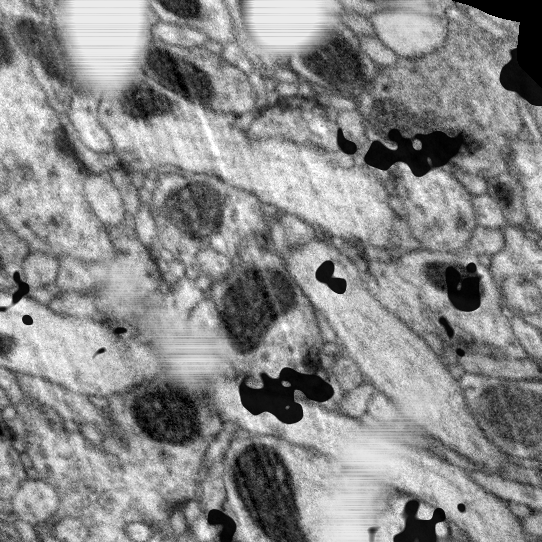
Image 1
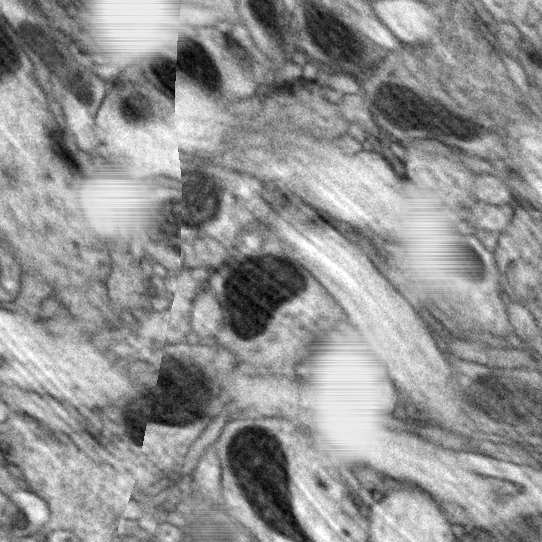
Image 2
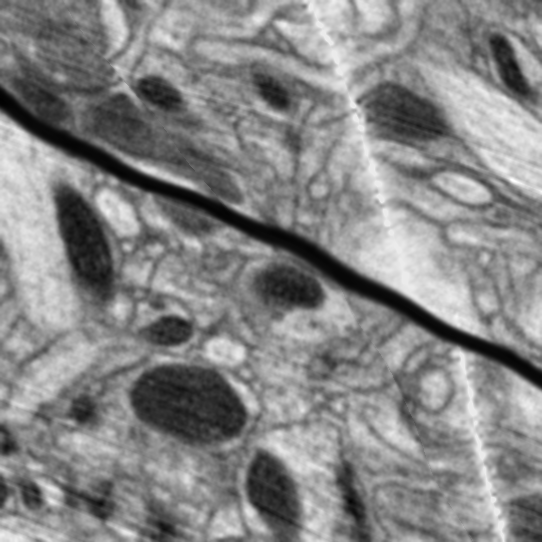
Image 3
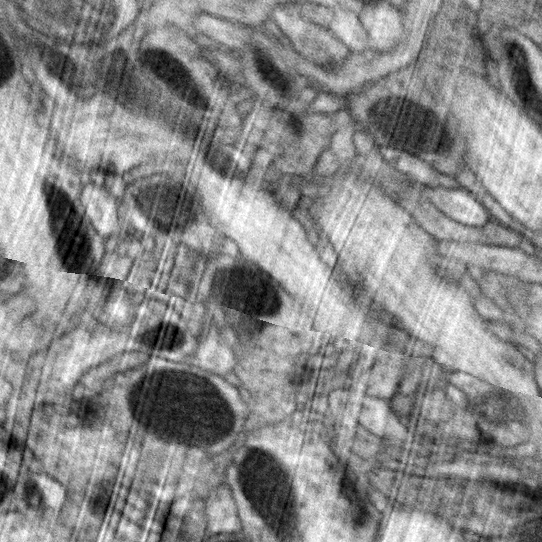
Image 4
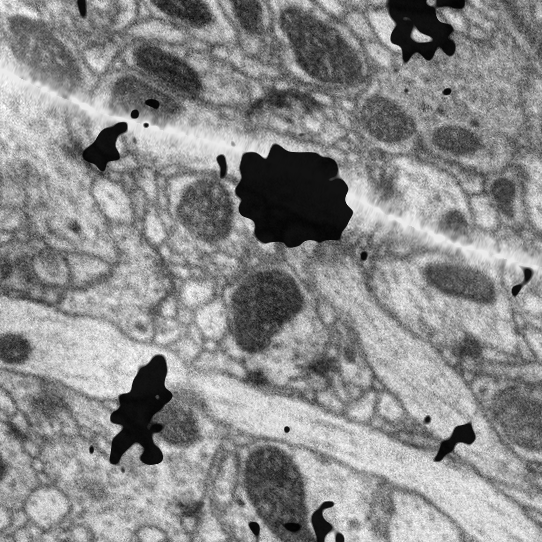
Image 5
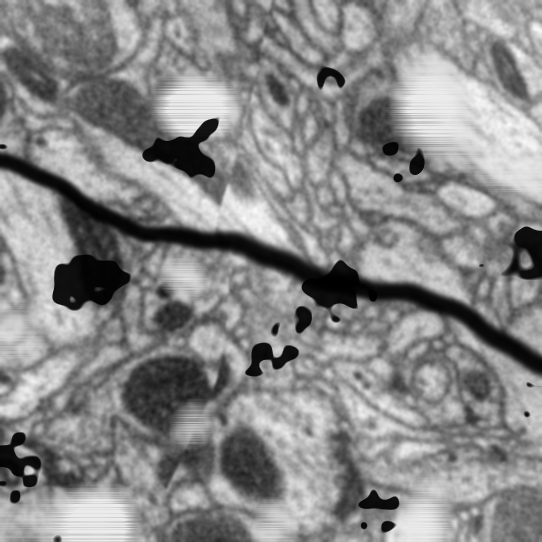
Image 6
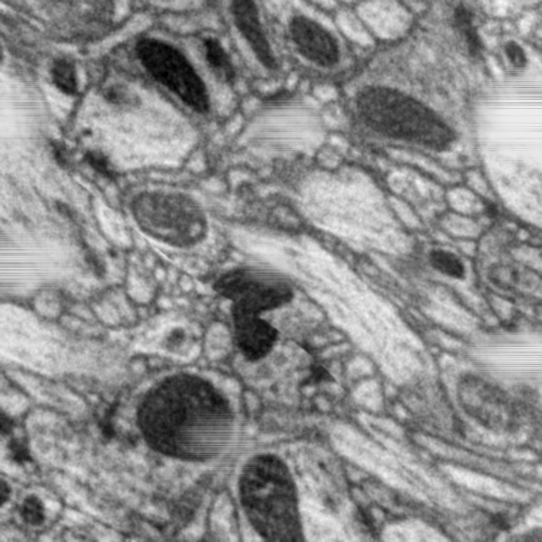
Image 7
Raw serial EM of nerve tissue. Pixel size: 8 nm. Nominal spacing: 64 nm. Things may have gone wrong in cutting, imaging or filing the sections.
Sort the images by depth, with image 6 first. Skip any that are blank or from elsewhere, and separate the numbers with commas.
6, 3, 4, 7, 2, 1, 5

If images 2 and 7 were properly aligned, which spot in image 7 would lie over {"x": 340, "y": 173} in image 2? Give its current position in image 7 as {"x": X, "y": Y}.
{"x": 323, "y": 186}

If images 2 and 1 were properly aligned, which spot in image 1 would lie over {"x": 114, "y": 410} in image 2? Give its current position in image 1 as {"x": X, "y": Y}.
{"x": 118, "y": 396}

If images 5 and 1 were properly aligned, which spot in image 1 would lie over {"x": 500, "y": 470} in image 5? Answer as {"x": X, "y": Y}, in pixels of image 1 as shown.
{"x": 492, "y": 467}

